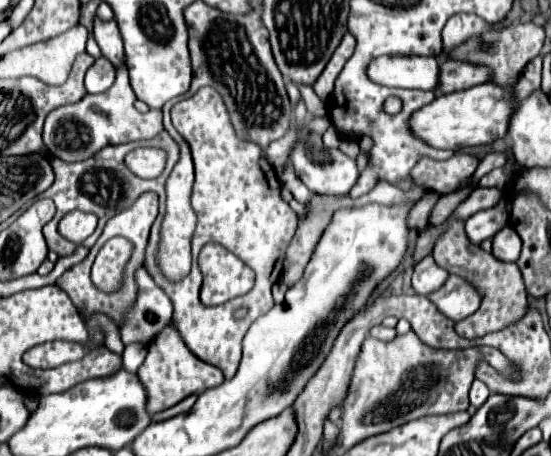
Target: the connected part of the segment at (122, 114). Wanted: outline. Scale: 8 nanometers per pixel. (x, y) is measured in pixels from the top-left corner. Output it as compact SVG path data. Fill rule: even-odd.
M125 64L115 68L117 76L109 90L101 94L87 94L77 104L59 106L47 116L43 142L53 158L59 158L63 162L79 162L79 160L91 158L105 146L117 146L117 144L127 144L135 140L149 140L157 136L157 132L163 128L161 112L155 110L155 112L141 114L135 110L133 106L135 92L131 88L127 70Z

